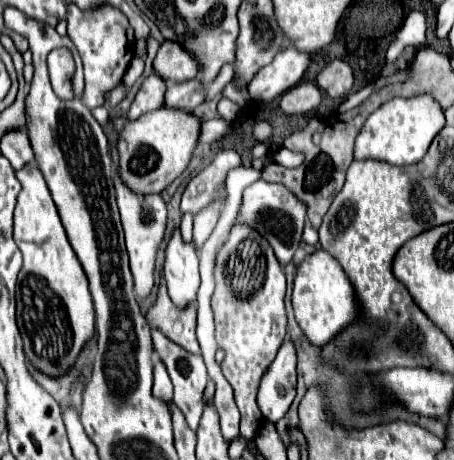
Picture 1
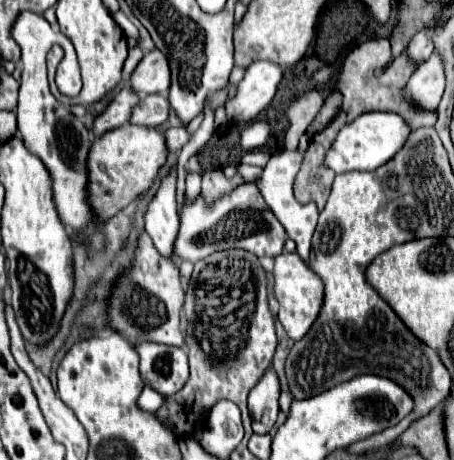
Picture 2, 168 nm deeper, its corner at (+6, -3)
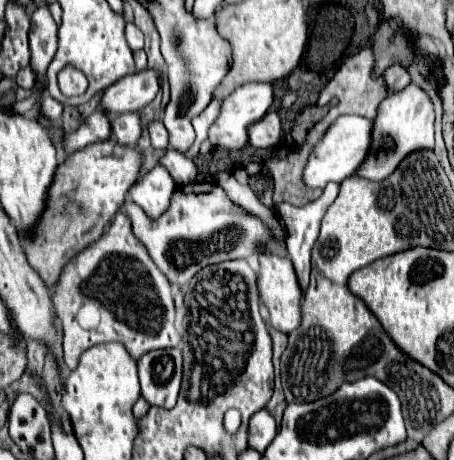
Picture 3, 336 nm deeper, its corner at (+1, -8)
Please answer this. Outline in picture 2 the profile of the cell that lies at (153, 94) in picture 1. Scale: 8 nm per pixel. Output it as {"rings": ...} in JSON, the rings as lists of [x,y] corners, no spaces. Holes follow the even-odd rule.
{"rings":[[[129,87],[121,89],[121,91],[115,95],[113,103],[95,119],[93,133],[95,133],[95,135],[103,135],[103,133],[107,133],[107,131],[111,131],[111,129],[121,127],[123,123],[129,123],[131,113],[133,113],[133,107],[135,107],[137,103],[139,103],[139,95],[137,95],[133,89],[129,89]]]}

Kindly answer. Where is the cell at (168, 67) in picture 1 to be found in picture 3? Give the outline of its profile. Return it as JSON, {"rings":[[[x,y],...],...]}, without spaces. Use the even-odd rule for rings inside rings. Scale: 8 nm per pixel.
{"rings":[[[142,70],[130,74],[104,90],[100,110],[106,114],[136,112],[150,104],[160,90],[160,78],[154,70]]]}

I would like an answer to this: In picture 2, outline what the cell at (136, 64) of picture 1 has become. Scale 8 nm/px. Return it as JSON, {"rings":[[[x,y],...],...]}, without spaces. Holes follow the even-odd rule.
{"rings":[[[117,11],[117,13],[113,13],[113,19],[119,23],[119,27],[123,27],[123,31],[125,31],[126,37],[131,37],[131,39],[135,39],[137,41],[137,45],[139,44],[139,31],[125,15],[123,15],[123,11]]]}

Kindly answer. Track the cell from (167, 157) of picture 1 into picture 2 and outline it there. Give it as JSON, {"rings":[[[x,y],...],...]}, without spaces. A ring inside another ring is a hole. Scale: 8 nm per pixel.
{"rings":[[[125,123],[95,139],[93,151],[89,153],[89,203],[93,203],[93,211],[109,219],[141,193],[149,191],[161,167],[167,163],[167,153],[165,135],[155,127]]]}

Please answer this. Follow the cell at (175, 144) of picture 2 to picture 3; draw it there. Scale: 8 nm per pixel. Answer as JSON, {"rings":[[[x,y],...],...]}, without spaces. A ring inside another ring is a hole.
{"rings":[[[154,120],[146,128],[148,128],[148,134],[150,134],[152,146],[160,148],[160,150],[168,150],[168,136],[166,136],[166,128],[164,128],[162,122]]]}

